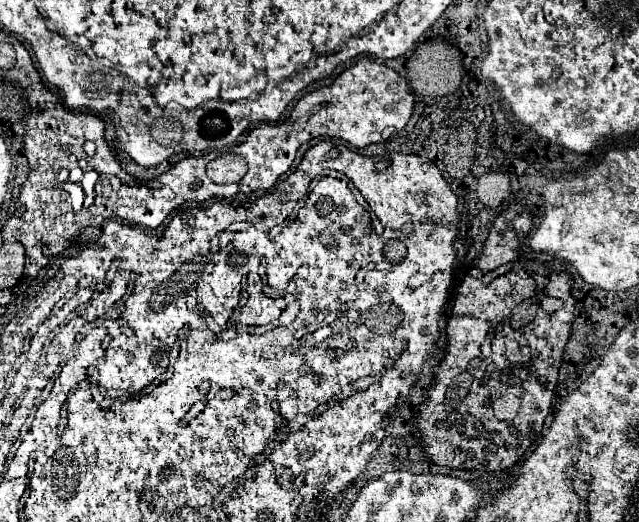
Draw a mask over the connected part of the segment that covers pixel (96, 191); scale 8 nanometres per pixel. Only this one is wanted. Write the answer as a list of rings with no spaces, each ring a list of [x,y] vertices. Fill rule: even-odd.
[[[203,154],[203,156],[189,156],[189,158],[183,158],[179,160],[169,172],[161,174],[159,178],[153,178],[153,180],[147,180],[147,182],[141,182],[141,184],[123,184],[117,192],[111,188],[111,184],[105,184],[103,176],[99,174],[99,180],[91,184],[91,190],[83,190],[83,204],[77,206],[79,208],[89,208],[91,202],[93,202],[93,208],[97,208],[97,212],[101,210],[103,204],[113,204],[113,208],[103,208],[103,214],[107,220],[117,220],[117,222],[129,222],[129,224],[135,224],[135,226],[143,226],[147,230],[155,230],[159,228],[165,218],[175,210],[175,206],[183,206],[187,202],[205,202],[207,198],[213,198],[215,196],[215,190],[213,190],[213,182],[207,178],[205,174],[205,166],[209,164],[209,160],[213,160],[211,154]],[[193,182],[199,182],[195,188],[193,188]]]

